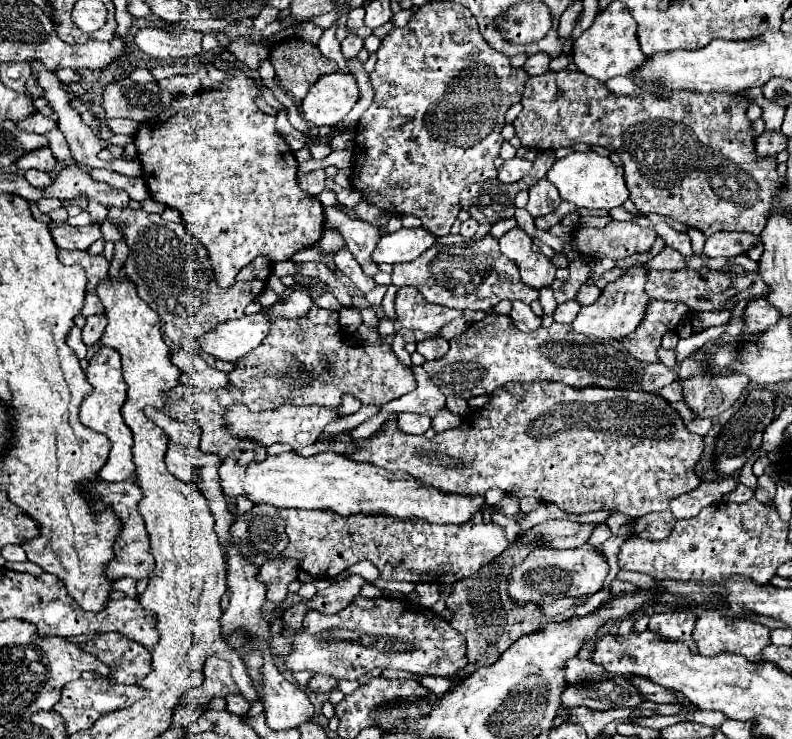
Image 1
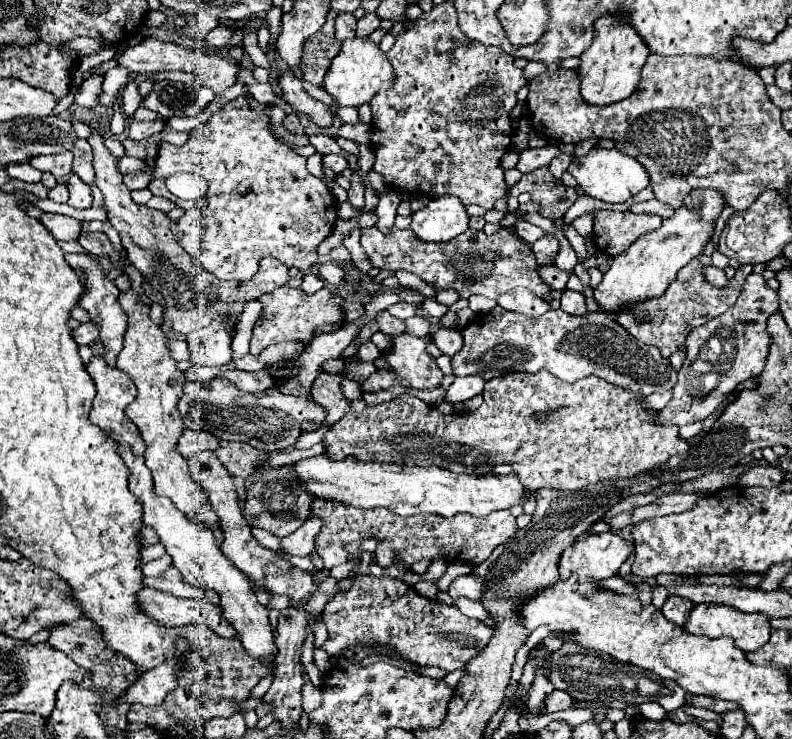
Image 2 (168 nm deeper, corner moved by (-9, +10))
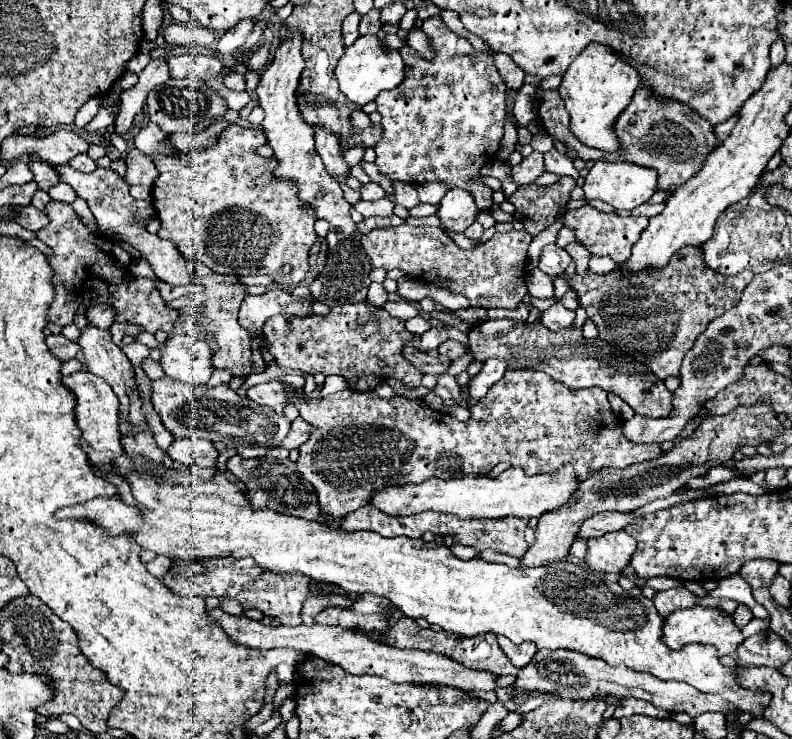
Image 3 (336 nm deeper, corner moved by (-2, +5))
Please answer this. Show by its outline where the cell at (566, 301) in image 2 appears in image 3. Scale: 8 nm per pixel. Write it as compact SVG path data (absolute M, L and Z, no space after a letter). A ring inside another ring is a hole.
M561 302L553 304L551 308L547 308L541 316L541 322L549 328L549 330L561 330L565 326L571 326L571 322L575 322L575 312L565 308Z

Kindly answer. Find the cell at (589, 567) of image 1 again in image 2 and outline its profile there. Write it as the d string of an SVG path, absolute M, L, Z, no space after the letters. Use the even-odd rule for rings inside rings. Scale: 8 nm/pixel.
M608 531L608 533L584 533L578 541L562 553L558 569L560 577L576 573L580 581L586 579L608 579L618 573L620 565L630 557L634 545Z

